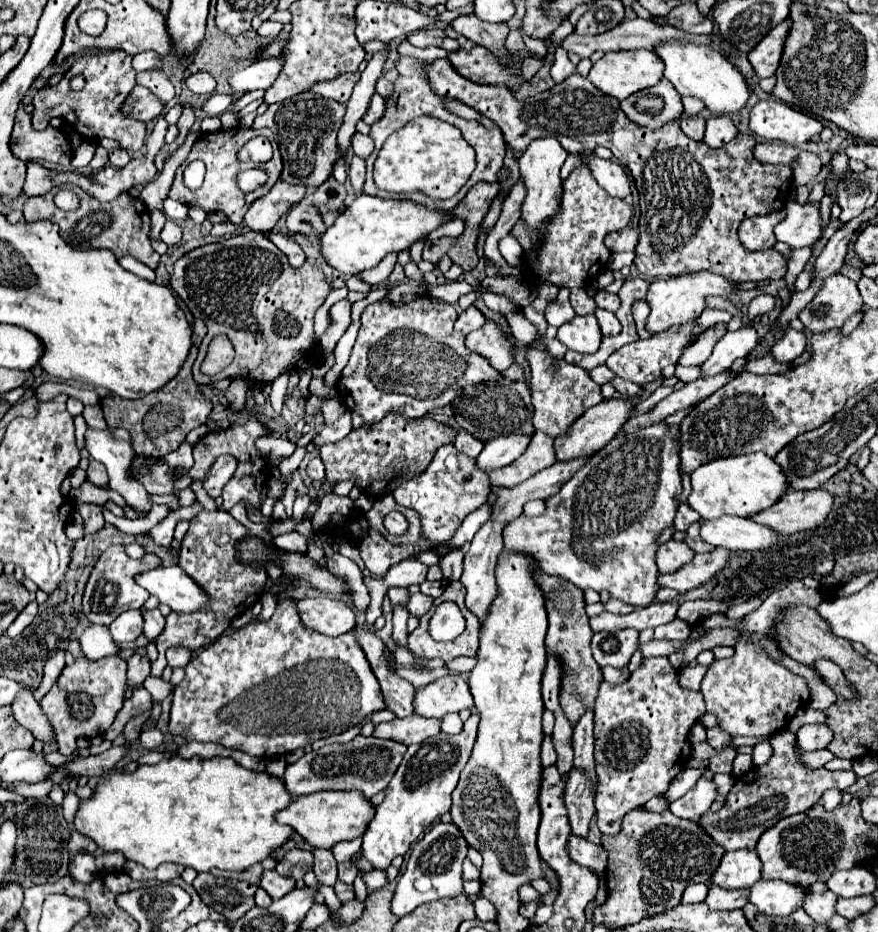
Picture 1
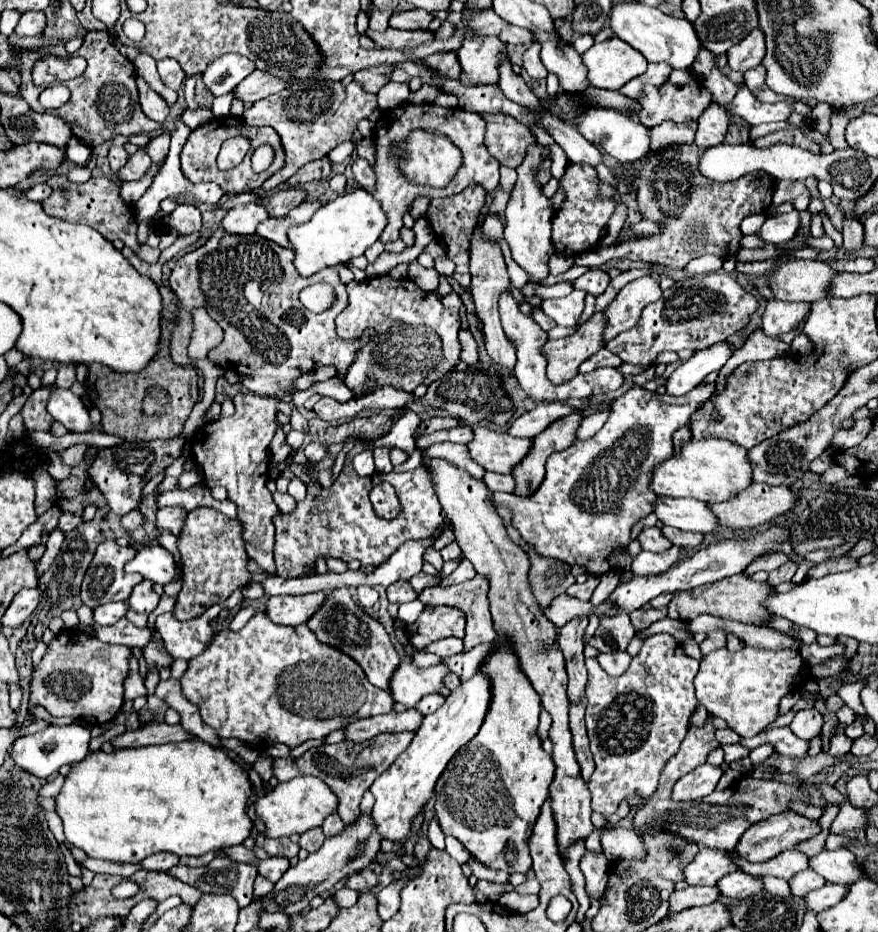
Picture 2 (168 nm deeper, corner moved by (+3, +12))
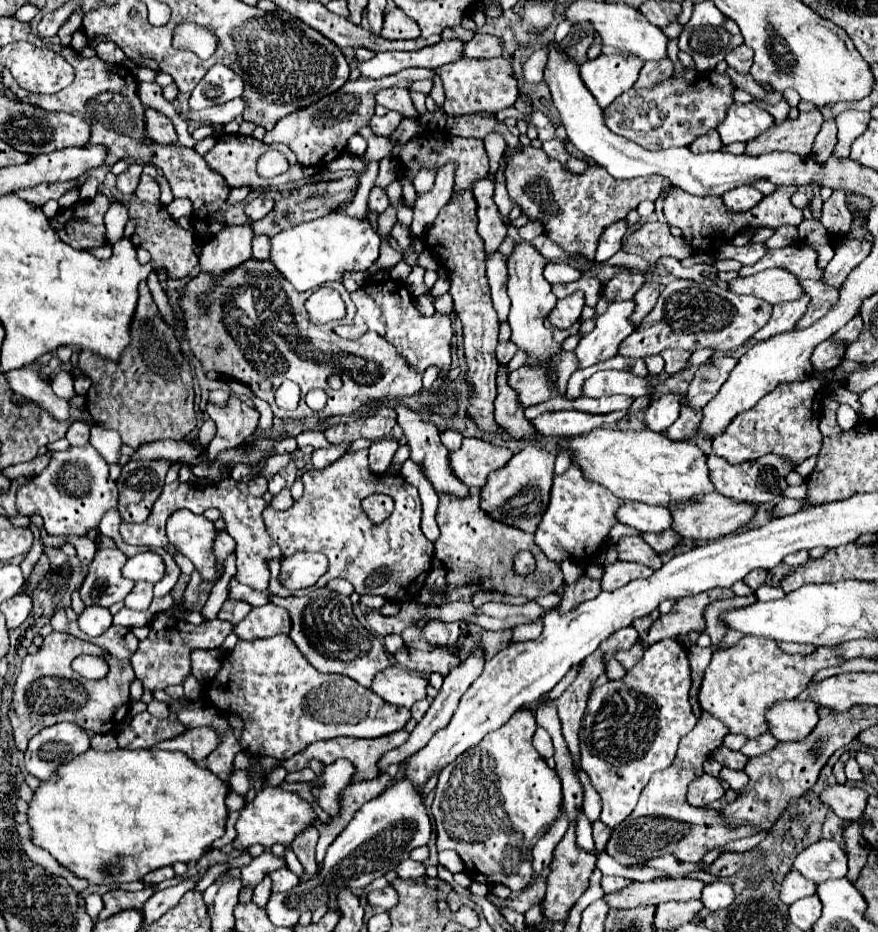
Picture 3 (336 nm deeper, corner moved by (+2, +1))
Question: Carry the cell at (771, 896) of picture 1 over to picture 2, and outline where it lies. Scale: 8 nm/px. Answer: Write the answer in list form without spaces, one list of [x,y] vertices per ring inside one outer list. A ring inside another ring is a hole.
[[[737,869],[737,873],[729,873],[721,877],[721,881],[717,881],[717,887],[721,895],[731,897],[731,899],[745,899],[753,893],[763,891],[763,883],[757,877],[743,873],[741,869]]]

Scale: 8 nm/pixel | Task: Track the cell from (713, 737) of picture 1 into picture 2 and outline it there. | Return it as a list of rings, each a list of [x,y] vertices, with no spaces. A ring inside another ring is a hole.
[[[717,729],[715,737],[717,737],[717,741],[719,741],[721,745],[727,745],[727,743],[739,743],[739,739],[741,739],[733,729]]]

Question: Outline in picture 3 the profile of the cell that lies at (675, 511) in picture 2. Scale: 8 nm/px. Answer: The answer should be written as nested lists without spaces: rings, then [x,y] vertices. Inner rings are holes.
[[[626,502],[616,512],[622,524],[638,528],[642,532],[666,532],[672,528],[672,512],[662,506],[650,506],[642,502]]]

